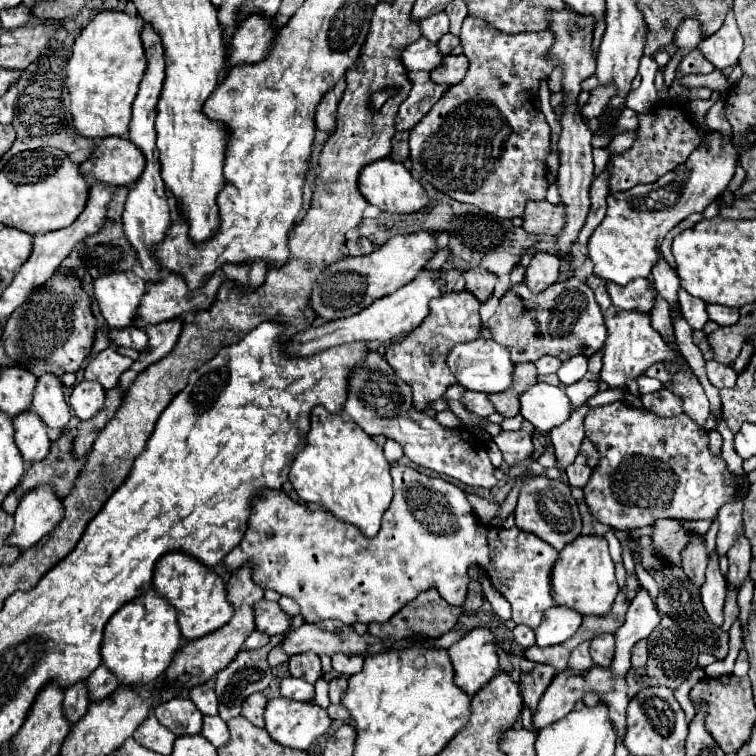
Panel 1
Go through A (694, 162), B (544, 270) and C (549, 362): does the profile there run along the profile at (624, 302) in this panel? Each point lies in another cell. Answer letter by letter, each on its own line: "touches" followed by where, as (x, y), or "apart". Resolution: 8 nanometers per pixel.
A: touches (629, 281)
B: apart
C: apart

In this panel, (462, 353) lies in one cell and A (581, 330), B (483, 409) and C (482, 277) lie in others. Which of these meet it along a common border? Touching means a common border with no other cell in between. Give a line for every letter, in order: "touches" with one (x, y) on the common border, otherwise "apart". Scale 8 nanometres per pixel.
A: touches (505, 350)
B: touches (478, 391)
C: apart

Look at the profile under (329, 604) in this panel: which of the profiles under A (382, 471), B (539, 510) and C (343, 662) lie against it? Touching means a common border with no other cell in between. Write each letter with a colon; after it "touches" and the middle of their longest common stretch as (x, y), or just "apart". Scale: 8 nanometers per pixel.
A: touches (381, 517)
B: touches (537, 538)
C: apart

